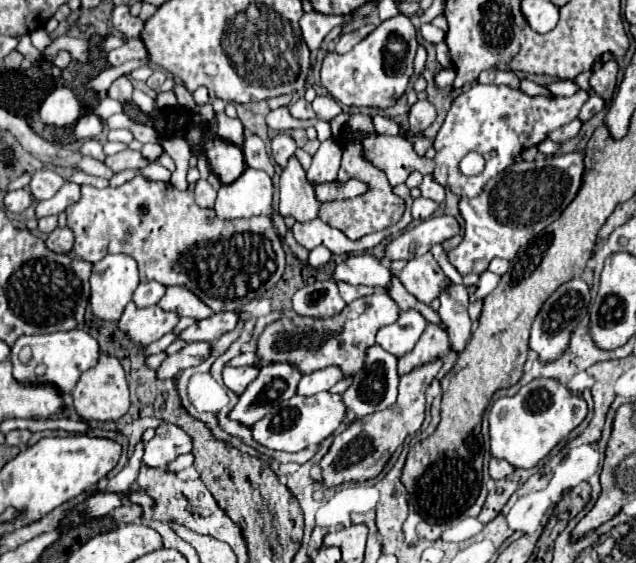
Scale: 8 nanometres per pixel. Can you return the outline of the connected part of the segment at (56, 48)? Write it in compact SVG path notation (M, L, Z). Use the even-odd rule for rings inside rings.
M68 34L56 36L56 38L52 38L52 42L42 50L42 54L44 54L46 60L54 60L60 50L70 52L72 58L78 60L78 62L86 62L86 60L88 60L88 42L86 42L84 38L74 38L74 36L68 36Z

